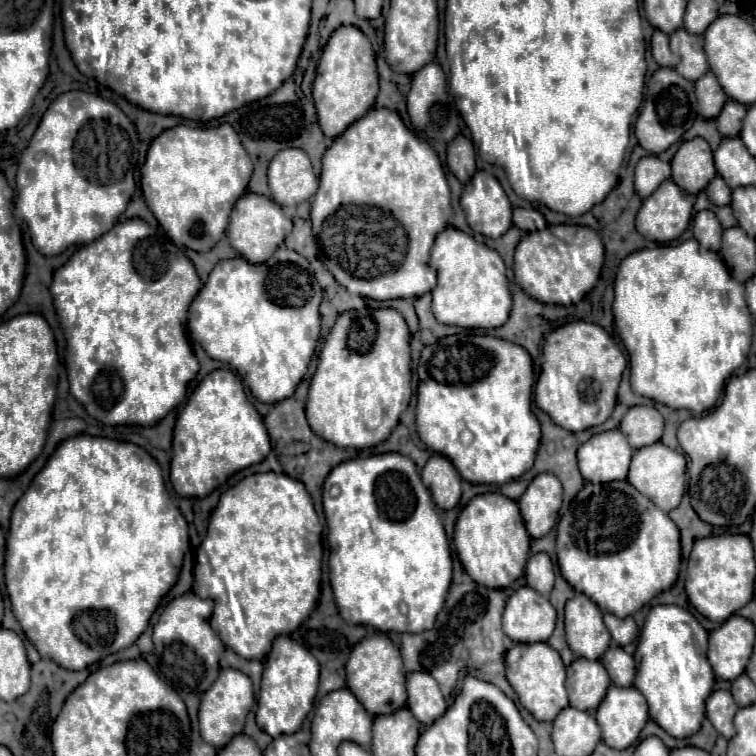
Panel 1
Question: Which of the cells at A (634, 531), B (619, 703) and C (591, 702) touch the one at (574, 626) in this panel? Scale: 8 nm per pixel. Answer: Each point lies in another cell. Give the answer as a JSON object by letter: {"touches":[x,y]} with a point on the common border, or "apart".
{"A":{"touches":[591,600]},"B":"apart","C":{"touches":[588,658]}}

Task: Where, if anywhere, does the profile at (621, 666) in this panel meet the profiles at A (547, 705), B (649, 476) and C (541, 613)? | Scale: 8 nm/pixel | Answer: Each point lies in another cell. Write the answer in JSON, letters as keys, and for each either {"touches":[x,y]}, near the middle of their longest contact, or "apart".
{"A":"apart","B":"apart","C":"apart"}

